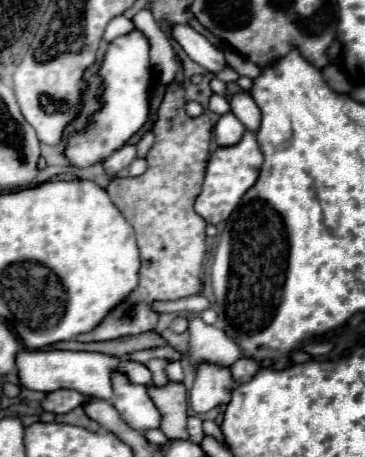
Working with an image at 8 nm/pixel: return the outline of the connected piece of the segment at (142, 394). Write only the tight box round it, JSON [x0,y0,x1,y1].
[112,374,160,432]

